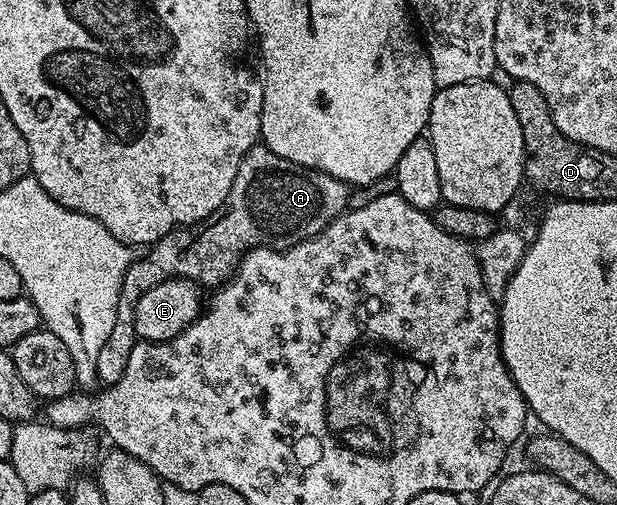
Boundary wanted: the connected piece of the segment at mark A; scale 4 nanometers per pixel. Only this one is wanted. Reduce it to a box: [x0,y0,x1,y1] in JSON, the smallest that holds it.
[95,143,350,387]

